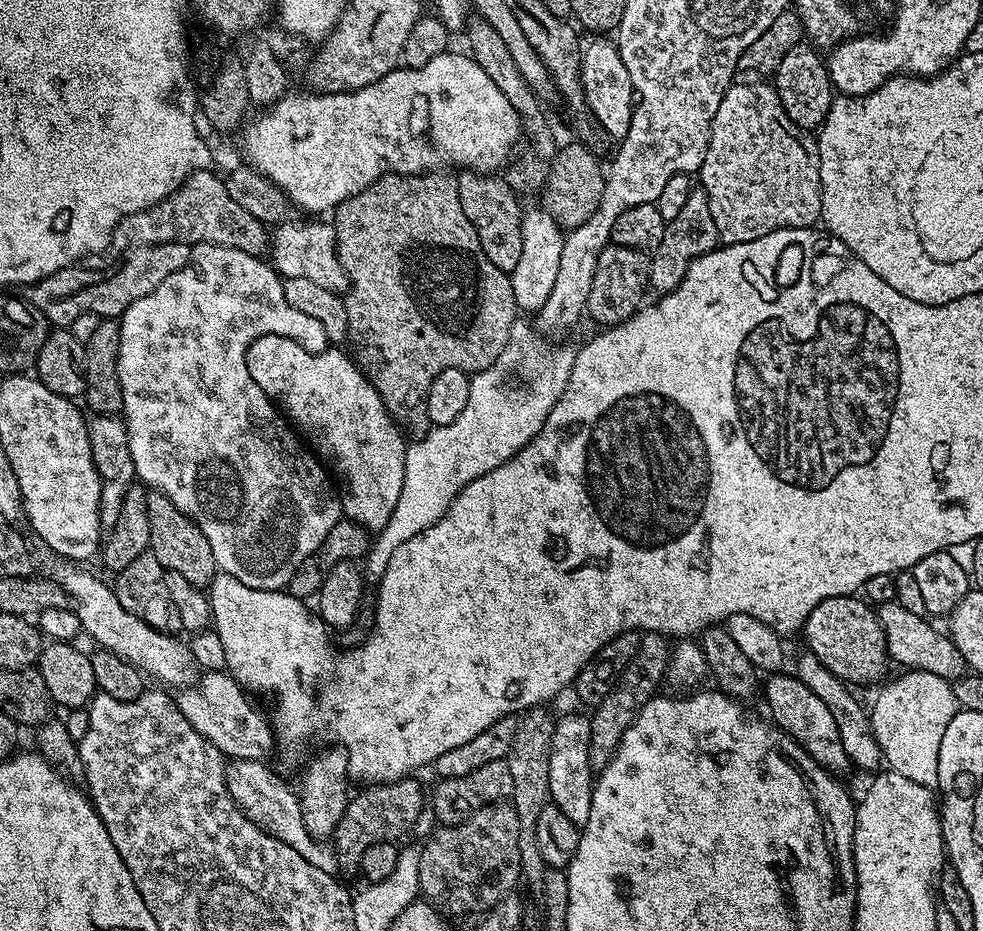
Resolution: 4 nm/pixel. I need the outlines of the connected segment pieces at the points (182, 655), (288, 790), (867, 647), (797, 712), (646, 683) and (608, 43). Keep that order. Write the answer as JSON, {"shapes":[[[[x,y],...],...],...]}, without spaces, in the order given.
{"shapes":[[[[64,562],[61,565],[61,568],[54,572],[54,578],[63,586],[71,603],[75,605],[74,611],[80,619],[81,629],[85,633],[88,631],[97,640],[95,643],[99,647],[110,649],[140,669],[145,677],[152,679],[153,676],[164,684],[184,686],[193,679],[192,649],[185,641],[183,644],[175,635],[154,630],[146,622],[142,622],[142,618],[130,614],[130,610],[126,610],[122,602],[118,602],[115,591],[109,585],[107,588],[98,577],[83,572],[80,569],[83,567],[72,562]]],[[[232,760],[226,767],[226,786],[230,798],[244,811],[245,816],[264,831],[270,833],[274,838],[286,842],[306,862],[318,866],[318,870],[323,872],[335,873],[336,854],[331,843],[315,840],[306,830],[306,822],[302,822],[302,806],[300,798],[295,787],[292,788],[283,780],[282,777],[276,776],[276,772],[263,760]]],[[[859,595],[826,598],[826,602],[818,602],[818,606],[814,606],[814,610],[810,610],[806,618],[802,629],[803,636],[805,642],[808,643],[807,651],[813,652],[818,662],[822,662],[838,679],[849,685],[868,684],[871,680],[878,679],[887,668],[890,668],[888,647],[877,609]]],[[[781,670],[769,675],[762,684],[762,697],[768,703],[771,723],[796,741],[806,755],[814,758],[814,762],[818,762],[818,766],[826,771],[833,774],[849,771],[850,765],[846,749],[842,746],[842,737],[838,734],[838,725],[826,707],[826,702],[822,702],[822,698],[818,698],[818,694],[814,694],[814,690],[810,690],[810,686],[802,683],[795,674],[788,673],[787,676],[786,673],[787,671]]],[[[648,630],[640,636],[638,650],[634,650],[634,658],[622,670],[616,679],[616,685],[602,698],[602,702],[595,705],[590,712],[590,766],[593,773],[599,774],[614,758],[626,730],[634,722],[636,715],[644,709],[645,704],[657,695],[656,687],[660,679],[669,671],[670,644],[655,630]]],[[[592,38],[589,40],[592,41],[588,45],[587,43],[583,45],[580,54],[580,85],[586,98],[586,106],[589,112],[591,112],[593,120],[597,120],[600,124],[605,137],[612,139],[613,136],[613,141],[619,142],[624,139],[624,135],[630,130],[630,122],[632,121],[634,93],[632,91],[632,83],[630,82],[630,74],[618,54],[615,43],[611,39]]]]}

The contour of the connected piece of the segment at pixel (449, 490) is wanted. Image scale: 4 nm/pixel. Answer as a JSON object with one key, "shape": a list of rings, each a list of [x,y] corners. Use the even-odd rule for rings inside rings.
{"shape":[[[518,322],[512,328],[512,338],[500,359],[492,367],[483,368],[471,377],[470,398],[466,398],[462,414],[458,414],[458,418],[454,418],[454,422],[446,426],[429,427],[428,433],[422,439],[412,440],[405,447],[402,494],[394,506],[394,514],[390,514],[390,522],[386,522],[381,532],[375,533],[368,555],[362,560],[362,571],[369,585],[379,585],[382,574],[386,574],[390,558],[394,558],[394,550],[398,550],[402,542],[410,542],[414,534],[430,530],[434,522],[444,517],[454,498],[467,484],[474,482],[474,478],[482,478],[482,474],[490,474],[490,470],[514,458],[536,437],[538,430],[542,430],[542,426],[548,421],[550,410],[554,410],[558,398],[562,398],[562,390],[566,390],[566,382],[570,378],[570,370],[574,366],[577,353],[575,347],[555,348],[547,342],[552,343],[538,334],[535,327],[527,328],[524,322]],[[508,375],[520,375],[521,384],[511,384]]]}

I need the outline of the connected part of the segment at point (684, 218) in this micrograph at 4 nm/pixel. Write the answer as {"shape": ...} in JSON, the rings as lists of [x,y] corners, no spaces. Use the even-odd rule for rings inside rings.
{"shape":[[[699,186],[693,187],[692,193],[686,198],[686,203],[682,205],[681,212],[665,223],[662,242],[658,242],[658,246],[650,253],[648,288],[656,291],[656,294],[673,292],[678,282],[682,282],[690,262],[694,262],[702,254],[713,252],[718,247],[719,238],[704,189]]]}

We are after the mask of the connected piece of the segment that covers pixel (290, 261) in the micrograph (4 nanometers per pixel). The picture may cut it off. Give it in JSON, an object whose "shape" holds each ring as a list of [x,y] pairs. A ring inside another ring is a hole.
{"shape":[[[289,218],[282,224],[275,225],[270,236],[270,263],[281,277],[310,278],[317,286],[337,294],[343,293],[348,287],[348,276],[344,272],[336,253],[336,229],[331,223],[319,224],[319,219]]]}

